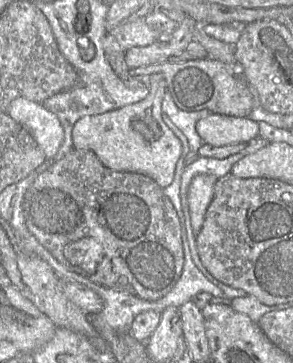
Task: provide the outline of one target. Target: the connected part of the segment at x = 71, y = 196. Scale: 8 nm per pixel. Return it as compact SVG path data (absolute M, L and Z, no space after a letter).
M72 149L60 160L52 160L50 167L42 172L27 189L23 198L23 216L28 230L54 258L70 271L73 271L94 283L116 290L127 292L138 298L156 301L164 297L176 284L182 273L184 252L181 239L180 221L168 197L152 178L128 172L117 172L105 167L92 151Z

